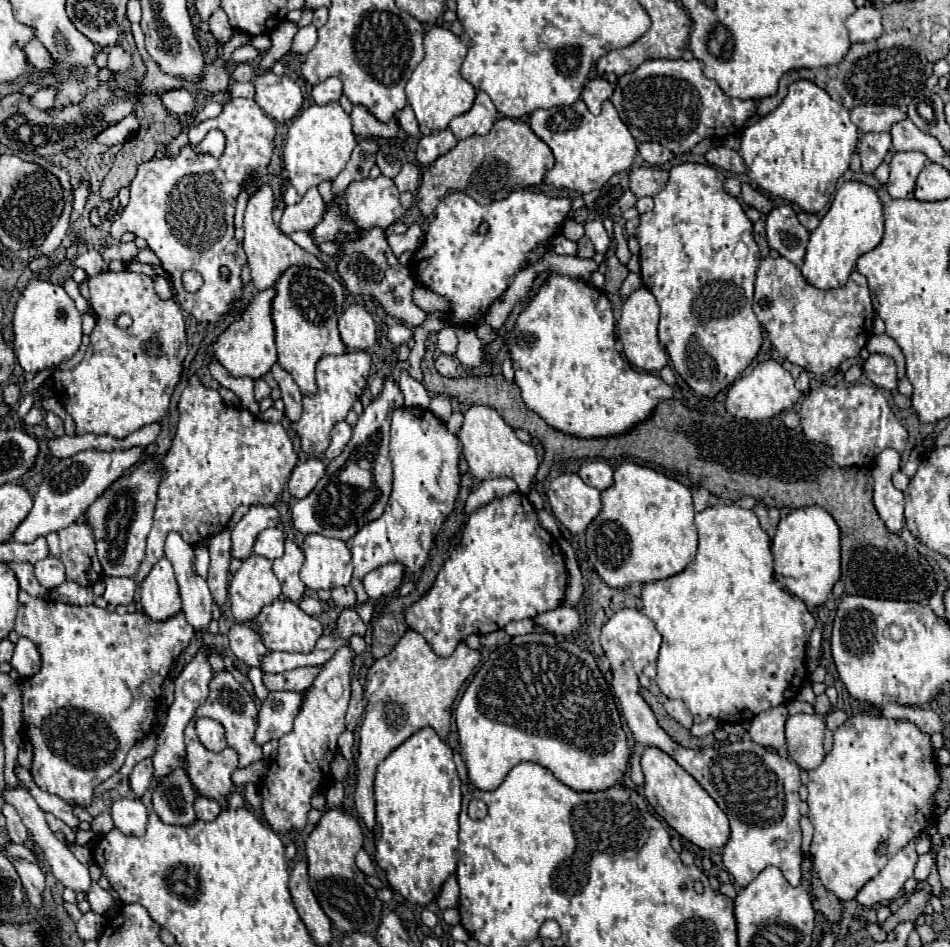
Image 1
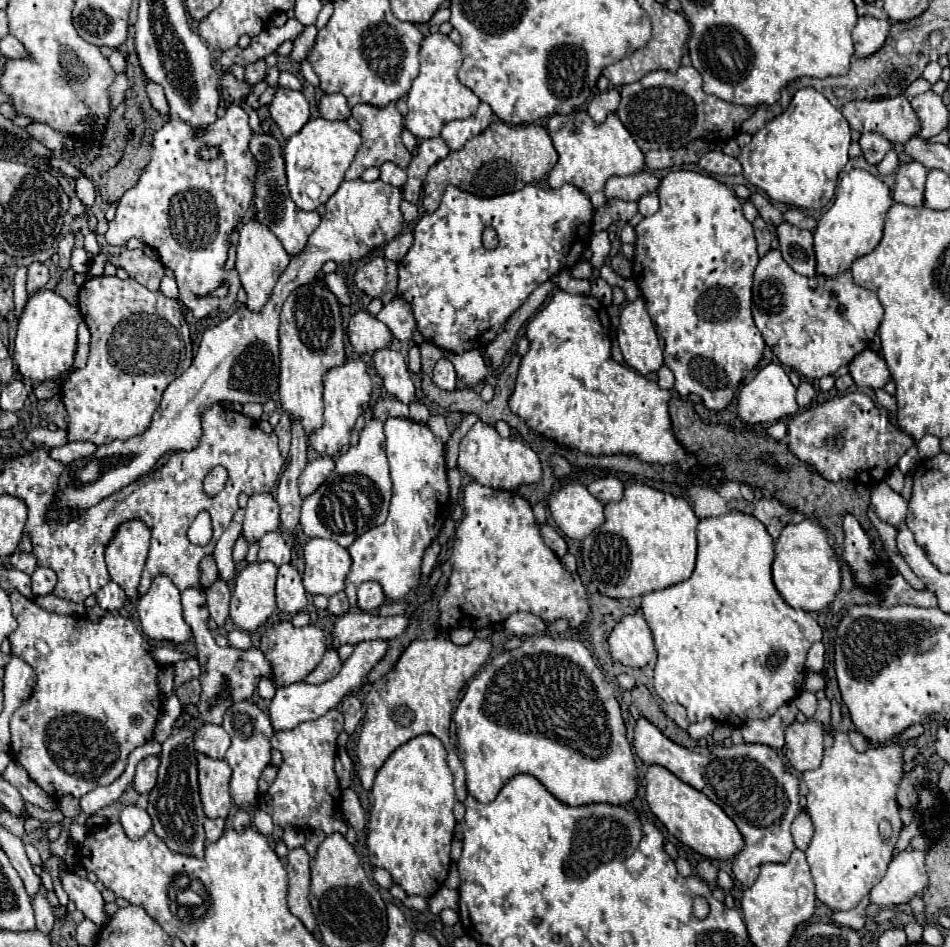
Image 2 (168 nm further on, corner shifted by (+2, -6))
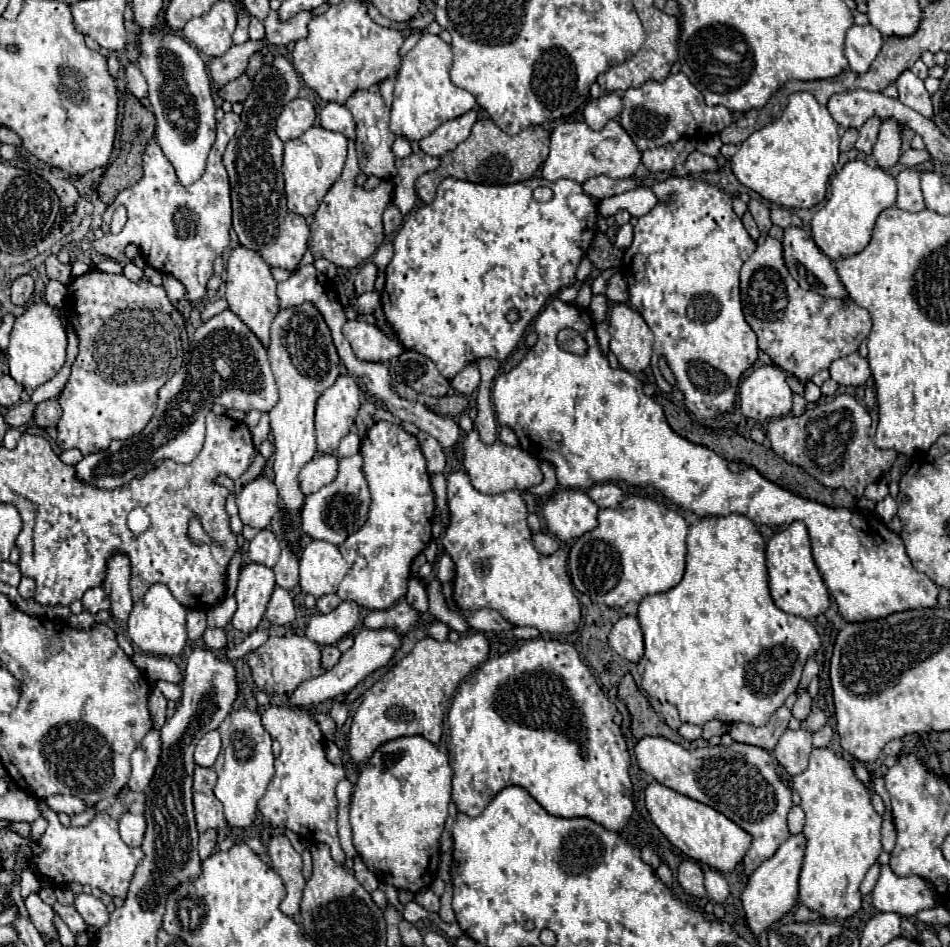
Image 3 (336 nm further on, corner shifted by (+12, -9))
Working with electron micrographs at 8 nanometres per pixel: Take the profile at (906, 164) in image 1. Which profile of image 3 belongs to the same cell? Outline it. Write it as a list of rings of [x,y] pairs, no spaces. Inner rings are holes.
[[[904,168],[896,176],[898,184],[898,196],[896,196],[896,206],[906,212],[920,212],[924,210],[924,200],[920,192],[920,174],[912,168]]]

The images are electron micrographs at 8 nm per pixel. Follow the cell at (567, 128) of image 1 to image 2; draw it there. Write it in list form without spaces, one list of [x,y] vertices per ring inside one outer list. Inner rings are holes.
[[[586,111],[572,115],[554,115],[548,119],[546,129],[560,157],[558,165],[548,175],[548,185],[552,189],[560,189],[564,183],[572,183],[590,197],[594,207],[606,205],[604,183],[608,181],[608,177],[636,175],[644,169],[644,153],[640,151],[628,129],[622,125],[622,121],[616,117],[616,113],[610,113],[602,125],[594,123]]]

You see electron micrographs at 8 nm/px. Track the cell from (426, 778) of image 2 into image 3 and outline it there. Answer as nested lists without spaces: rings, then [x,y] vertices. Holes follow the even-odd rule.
[[[404,736],[382,744],[374,756],[362,768],[352,802],[350,802],[350,824],[352,824],[352,842],[356,852],[362,856],[368,870],[384,884],[392,884],[398,890],[422,892],[430,888],[438,872],[440,860],[440,834],[448,816],[450,804],[450,782],[452,768],[446,754],[442,754],[432,742],[422,736]]]

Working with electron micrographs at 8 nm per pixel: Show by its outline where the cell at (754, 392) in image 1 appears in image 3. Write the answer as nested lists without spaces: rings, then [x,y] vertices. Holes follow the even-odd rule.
[[[778,366],[756,368],[740,386],[740,410],[756,422],[780,418],[792,410],[792,390]]]

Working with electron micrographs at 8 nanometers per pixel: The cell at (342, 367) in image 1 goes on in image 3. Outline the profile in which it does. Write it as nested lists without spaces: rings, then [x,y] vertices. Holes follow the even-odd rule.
[[[338,376],[316,402],[316,440],[320,454],[334,454],[360,408],[360,388],[352,376]]]

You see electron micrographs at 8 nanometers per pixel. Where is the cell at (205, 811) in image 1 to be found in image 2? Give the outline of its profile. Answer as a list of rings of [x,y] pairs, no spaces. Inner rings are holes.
[[[206,819],[204,829],[206,829],[206,841],[214,843],[224,833],[224,819]]]

